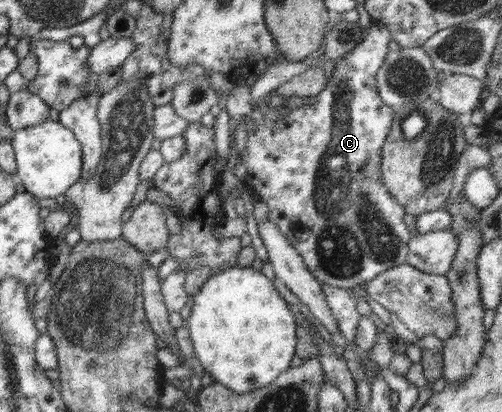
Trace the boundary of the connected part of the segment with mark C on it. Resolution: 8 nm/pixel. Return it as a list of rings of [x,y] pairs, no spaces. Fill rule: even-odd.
[[[373,22],[373,23],[372,23],[372,25],[371,25],[371,26],[370,26],[370,28],[368,28],[368,29],[367,29],[367,31],[365,31],[365,32],[362,32],[362,34],[361,34],[361,38],[360,38],[360,41],[359,41],[359,42],[358,42],[358,43],[357,43],[357,44],[356,44],[356,47],[353,47],[353,48],[352,48],[352,49],[351,49],[351,50],[350,50],[350,51],[347,51],[347,52],[346,52],[346,53],[345,53],[345,54],[344,54],[344,55],[343,55],[343,56],[342,56],[342,59],[338,59],[338,61],[336,61],[336,62],[335,62],[335,64],[336,64],[336,69],[334,69],[334,71],[332,71],[332,77],[330,77],[330,81],[328,81],[328,83],[327,83],[327,85],[326,85],[326,87],[324,87],[324,91],[320,91],[320,93],[318,93],[318,95],[316,95],[316,96],[315,96],[315,97],[314,97],[314,98],[315,98],[315,99],[316,99],[316,103],[304,103],[304,105],[300,105],[300,107],[296,107],[296,109],[290,109],[290,111],[288,111],[288,113],[286,113],[286,115],[284,115],[284,113],[280,113],[280,110],[281,110],[281,109],[280,109],[280,108],[279,108],[279,109],[270,109],[270,108],[269,108],[269,110],[268,110],[268,112],[267,112],[267,113],[266,113],[266,115],[265,115],[265,114],[264,114],[264,113],[262,113],[262,112],[261,112],[261,110],[262,110],[262,109],[261,109],[261,108],[262,108],[262,107],[261,107],[261,106],[258,106],[258,107],[254,107],[254,108],[253,108],[253,109],[252,109],[252,112],[250,112],[250,114],[248,114],[248,116],[245,116],[245,117],[243,117],[243,119],[242,119],[242,122],[240,122],[240,124],[238,124],[238,126],[236,126],[236,128],[232,128],[232,130],[230,130],[230,136],[229,136],[229,139],[230,139],[230,148],[234,148],[234,149],[235,149],[235,150],[236,150],[236,151],[237,151],[237,154],[238,154],[238,155],[239,155],[239,154],[240,154],[240,153],[242,153],[242,163],[243,163],[243,164],[241,164],[241,165],[240,165],[240,166],[241,166],[241,167],[246,167],[246,168],[247,168],[247,172],[246,172],[246,173],[247,173],[247,176],[246,176],[246,188],[247,188],[247,190],[248,190],[248,191],[249,191],[249,192],[251,192],[251,193],[253,193],[253,195],[254,195],[254,196],[255,196],[255,195],[258,195],[258,196],[260,196],[260,199],[261,199],[261,200],[262,200],[262,202],[264,202],[264,203],[265,203],[265,204],[266,204],[266,207],[267,207],[267,214],[266,214],[266,215],[267,215],[267,216],[268,216],[268,217],[267,217],[267,219],[268,219],[268,220],[270,220],[270,221],[271,221],[271,222],[272,222],[272,223],[275,223],[275,226],[276,226],[276,227],[278,227],[278,229],[279,229],[279,230],[280,230],[280,231],[281,231],[281,232],[282,232],[282,233],[283,233],[283,234],[284,234],[284,235],[285,235],[285,236],[286,236],[286,239],[287,239],[287,240],[288,240],[288,241],[289,241],[289,242],[290,242],[290,243],[291,243],[291,244],[292,244],[292,247],[294,247],[294,249],[295,249],[295,250],[296,250],[296,251],[297,251],[297,252],[298,252],[298,253],[299,253],[299,254],[300,254],[300,255],[301,255],[301,256],[302,256],[302,257],[303,257],[303,262],[304,262],[304,263],[305,263],[305,264],[306,264],[306,267],[307,267],[307,268],[308,268],[308,271],[310,271],[310,273],[311,273],[311,274],[312,274],[312,275],[313,275],[313,276],[314,276],[314,277],[315,277],[315,278],[316,278],[316,279],[317,279],[317,280],[318,280],[318,281],[319,281],[319,282],[320,282],[320,283],[325,283],[325,284],[328,284],[328,285],[331,285],[331,286],[334,286],[334,287],[341,287],[341,288],[342,288],[342,289],[345,289],[345,290],[347,290],[347,291],[351,291],[351,290],[352,290],[352,289],[353,289],[353,288],[354,288],[354,289],[357,289],[357,287],[358,287],[358,285],[362,285],[362,284],[363,284],[363,283],[364,283],[364,282],[367,282],[367,281],[370,281],[370,280],[373,280],[373,279],[374,279],[374,278],[375,278],[375,277],[376,277],[376,276],[377,276],[377,275],[378,275],[378,274],[381,274],[381,273],[382,273],[382,272],[385,272],[385,271],[386,271],[386,270],[387,270],[387,269],[390,269],[390,268],[393,268],[393,267],[394,267],[394,266],[395,266],[395,265],[400,265],[400,264],[401,264],[401,263],[407,263],[407,255],[408,255],[408,242],[409,242],[409,241],[410,241],[410,238],[411,238],[411,236],[412,236],[412,235],[411,235],[411,233],[410,233],[410,230],[408,230],[408,225],[406,225],[406,223],[405,223],[405,222],[404,222],[404,215],[405,215],[405,209],[404,209],[404,208],[402,208],[402,206],[400,206],[400,204],[398,204],[398,203],[397,203],[397,202],[396,202],[396,199],[394,199],[394,198],[393,198],[393,197],[392,197],[392,195],[391,195],[391,193],[390,193],[390,192],[389,192],[389,191],[388,191],[388,190],[387,190],[387,189],[386,189],[386,186],[385,186],[385,185],[384,185],[384,184],[383,184],[383,183],[382,183],[382,174],[381,174],[381,169],[380,169],[380,164],[381,164],[381,151],[382,151],[382,145],[384,145],[384,141],[386,141],[386,137],[388,137],[388,135],[390,135],[390,127],[392,127],[392,120],[393,120],[393,117],[394,117],[394,109],[392,109],[392,108],[390,108],[390,107],[388,107],[388,105],[386,105],[386,103],[384,103],[384,101],[382,101],[382,99],[381,99],[381,98],[380,98],[380,95],[379,95],[379,94],[378,94],[378,91],[377,91],[377,88],[376,88],[376,75],[377,75],[377,72],[378,72],[378,71],[379,71],[379,70],[380,70],[380,68],[382,68],[382,64],[384,64],[384,60],[386,60],[386,56],[387,56],[387,55],[388,55],[388,52],[389,52],[389,50],[388,50],[388,44],[389,44],[389,43],[390,43],[390,41],[391,41],[391,35],[390,35],[390,34],[389,34],[389,31],[388,31],[388,29],[386,29],[386,26],[385,26],[385,25],[384,25],[384,24],[383,24],[383,23],[378,23],[378,22],[375,22],[375,23],[374,23],[374,22]],[[248,120],[250,120],[250,121],[253,121],[253,127],[254,127],[254,133],[252,133],[252,132],[251,132],[251,131],[250,131],[250,130],[247,130],[247,128],[246,128],[246,121],[248,121]]]

